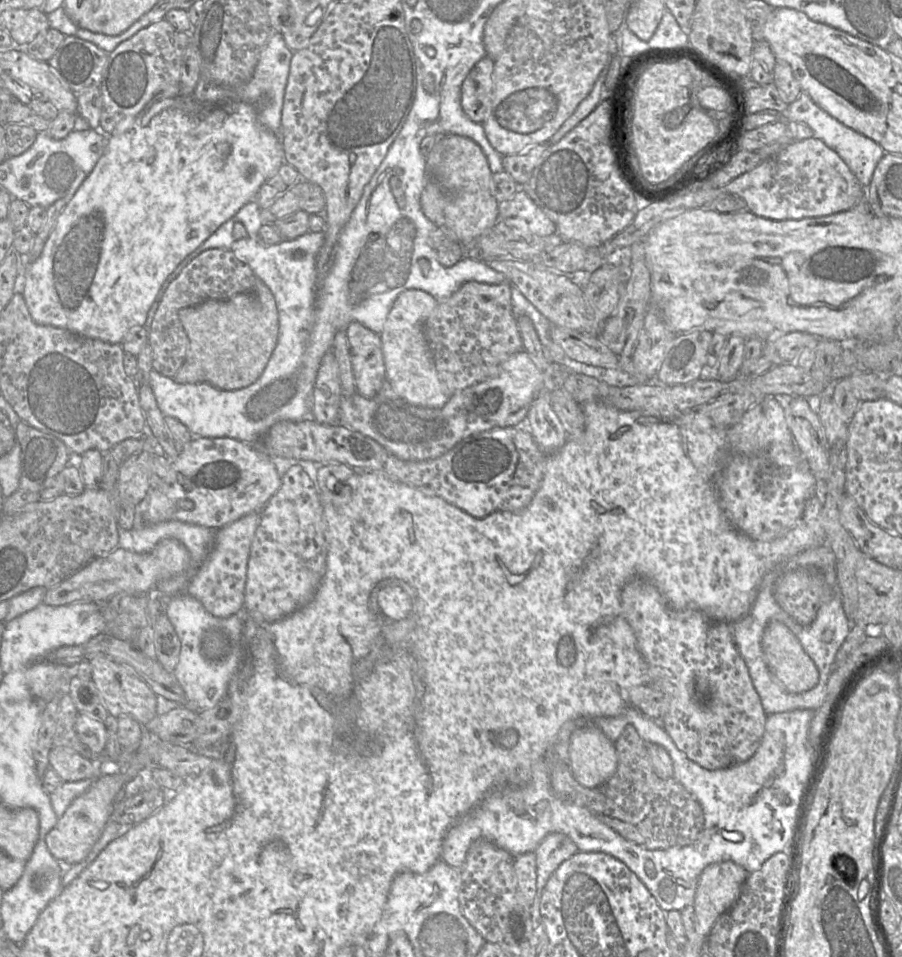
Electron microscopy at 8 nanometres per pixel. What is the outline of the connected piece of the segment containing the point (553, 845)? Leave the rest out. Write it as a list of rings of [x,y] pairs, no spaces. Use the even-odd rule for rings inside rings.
[[[562,833],[548,834],[538,845],[536,858],[536,895],[530,906],[534,928],[541,923],[540,899],[542,891],[551,875],[566,860],[577,854],[576,844],[567,835]]]

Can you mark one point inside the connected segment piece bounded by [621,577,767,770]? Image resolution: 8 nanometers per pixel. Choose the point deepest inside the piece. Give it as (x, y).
(715, 716)

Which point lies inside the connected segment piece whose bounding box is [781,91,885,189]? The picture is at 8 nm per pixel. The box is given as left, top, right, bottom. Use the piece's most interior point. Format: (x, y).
(861, 154)

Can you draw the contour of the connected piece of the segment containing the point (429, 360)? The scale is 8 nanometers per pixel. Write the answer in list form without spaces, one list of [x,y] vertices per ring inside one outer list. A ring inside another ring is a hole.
[[[408,289],[396,298],[379,334],[383,344],[386,379],[406,402],[427,408],[441,408],[451,397],[439,379],[433,354],[424,333],[424,324],[438,306],[438,301],[419,289]]]

